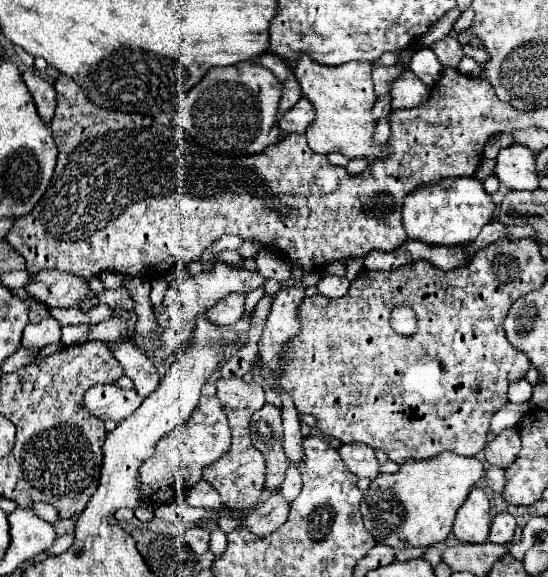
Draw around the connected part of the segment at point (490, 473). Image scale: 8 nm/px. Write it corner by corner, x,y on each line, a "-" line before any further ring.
489,465
489,467
485,469
485,479
487,479
487,485
489,485
493,491
497,491
497,493
503,491
503,487
505,487
505,473
503,473
501,467

